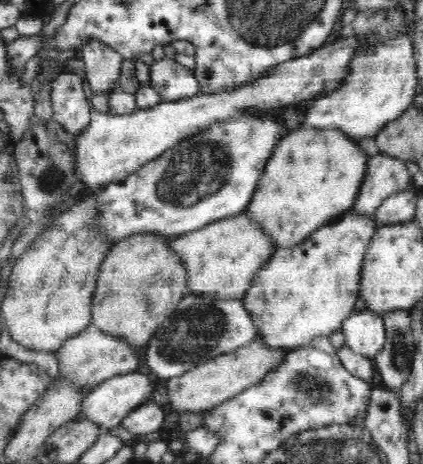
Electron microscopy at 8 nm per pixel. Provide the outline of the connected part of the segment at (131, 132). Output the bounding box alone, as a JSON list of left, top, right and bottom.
[74,33,363,193]

